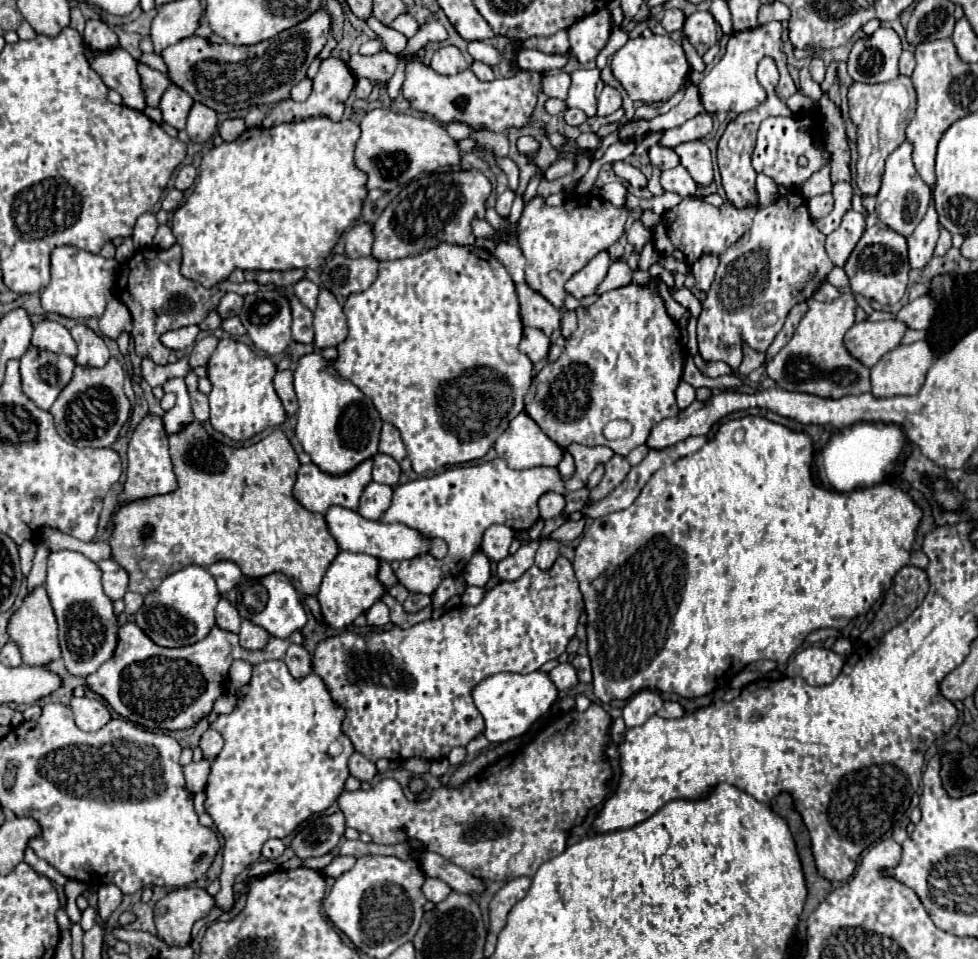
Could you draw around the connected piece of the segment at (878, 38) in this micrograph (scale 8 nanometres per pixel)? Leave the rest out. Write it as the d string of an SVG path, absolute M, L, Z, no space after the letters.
M880 26L872 36L858 38L850 50L848 56L848 74L856 82L866 82L866 84L878 84L886 80L894 80L898 76L898 58L902 54L902 42L900 36L892 28Z

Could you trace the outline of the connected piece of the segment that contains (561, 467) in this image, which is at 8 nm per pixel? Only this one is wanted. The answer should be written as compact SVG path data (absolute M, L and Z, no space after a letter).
M568 450L564 452L562 462L558 464L558 472L560 472L560 476L562 476L564 480L568 480L568 478L574 474L574 460L572 460L572 456L570 456Z

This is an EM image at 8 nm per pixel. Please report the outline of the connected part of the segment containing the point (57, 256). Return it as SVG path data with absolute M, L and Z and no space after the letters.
M60 246L52 252L52 280L42 292L42 308L68 318L102 316L106 304L114 298L118 272L120 264L114 258L102 258L76 246Z

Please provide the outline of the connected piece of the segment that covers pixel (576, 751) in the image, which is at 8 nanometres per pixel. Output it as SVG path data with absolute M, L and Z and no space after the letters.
M590 704L586 712L578 712L574 708L552 720L520 752L498 760L458 788L440 786L430 792L430 798L408 802L402 786L396 780L386 778L370 790L344 790L338 796L338 804L346 816L346 826L370 834L374 844L418 840L426 844L426 850L444 856L448 862L464 868L468 874L480 880L508 882L516 876L532 878L544 860L564 852L570 830L584 822L588 810L600 806L608 798L608 782L614 778L614 770L604 756L606 748L612 744L608 734L610 722L610 714L598 704Z

